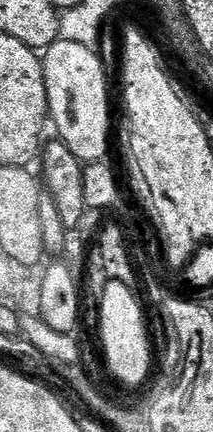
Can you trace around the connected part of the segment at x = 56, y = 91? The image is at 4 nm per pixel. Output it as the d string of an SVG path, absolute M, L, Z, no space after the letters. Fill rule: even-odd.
M59 37L57 42L46 47L41 55L42 71L44 72L44 84L46 85L46 95L48 96L48 108L50 109L48 118L58 129L57 137L83 164L100 162L107 157L106 149L110 146L110 90L106 87L106 70L102 67L102 62L98 59L99 51L89 50L82 44L73 43L63 37Z

